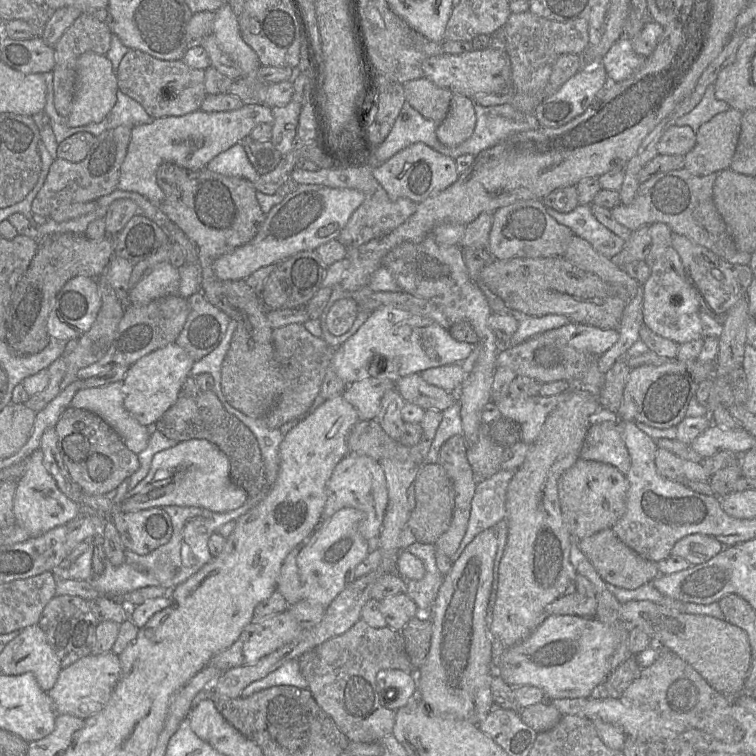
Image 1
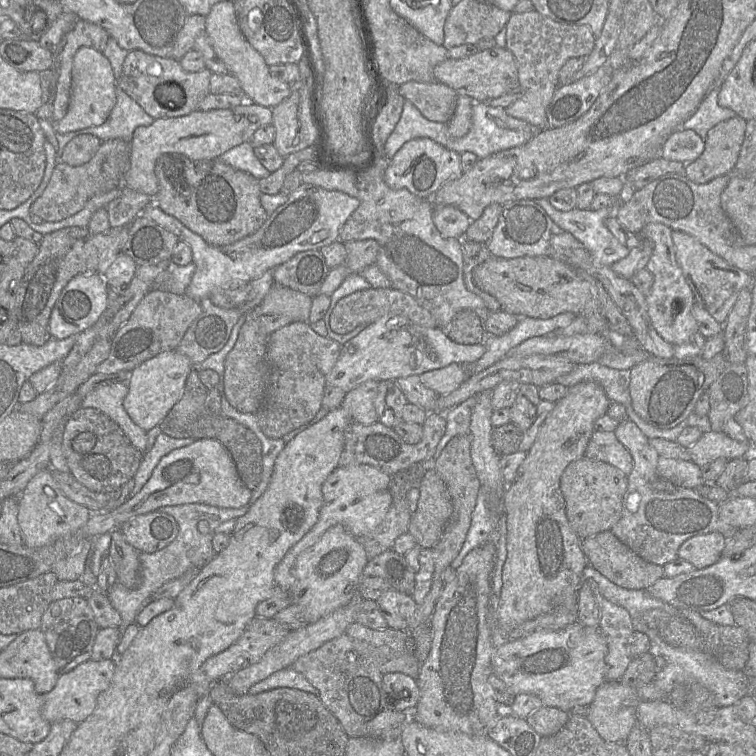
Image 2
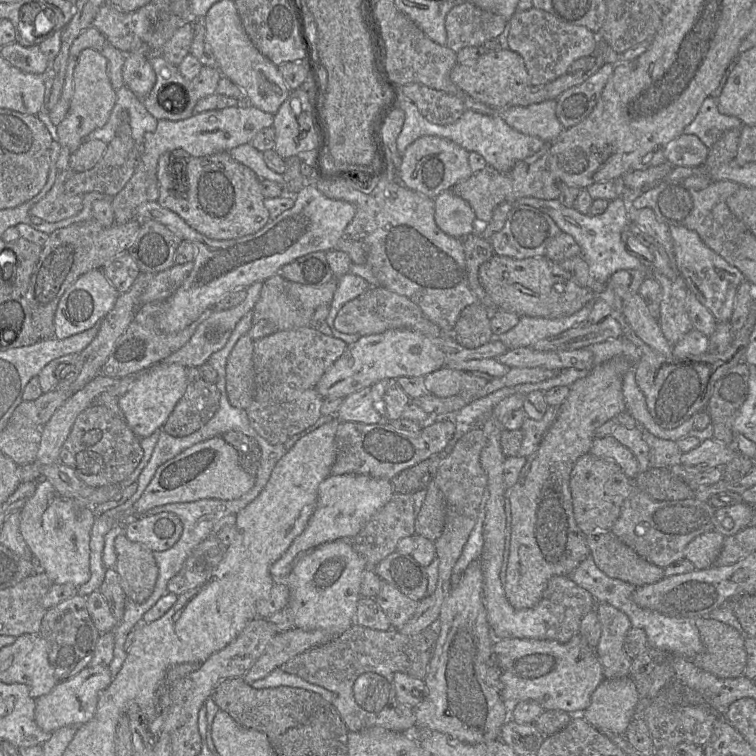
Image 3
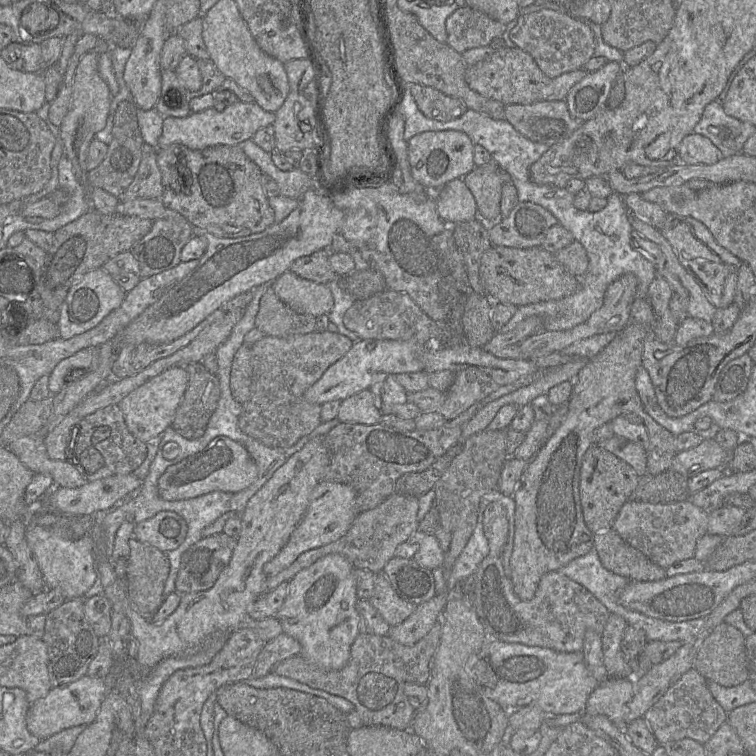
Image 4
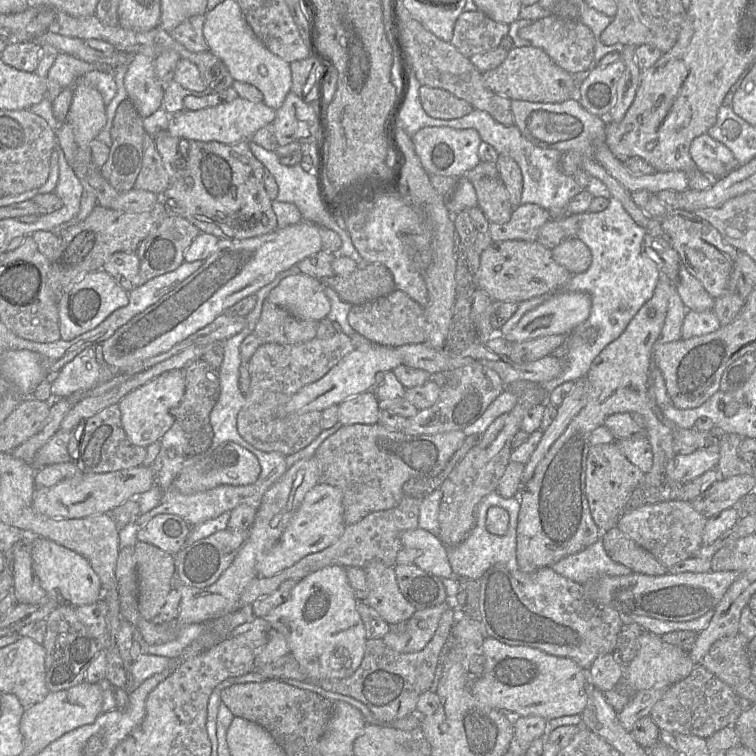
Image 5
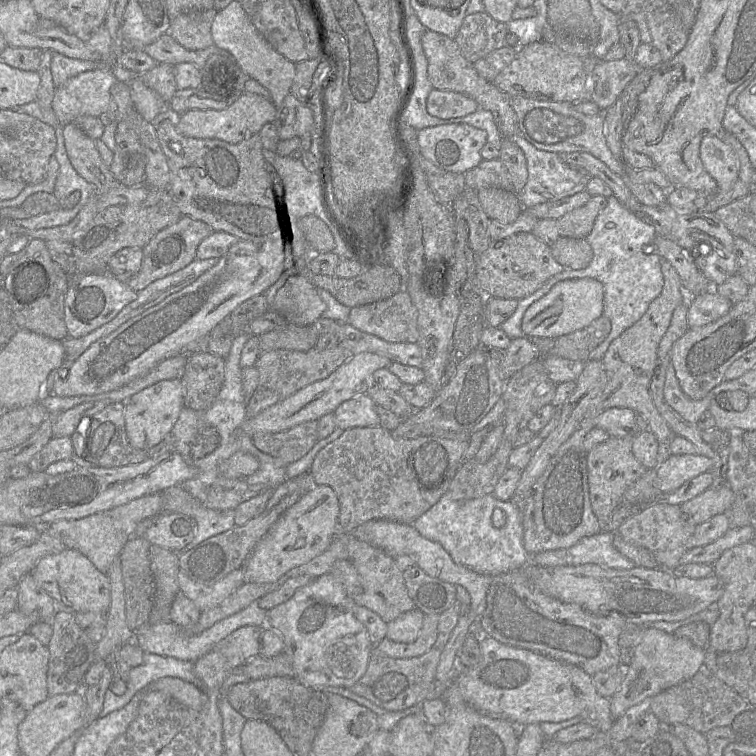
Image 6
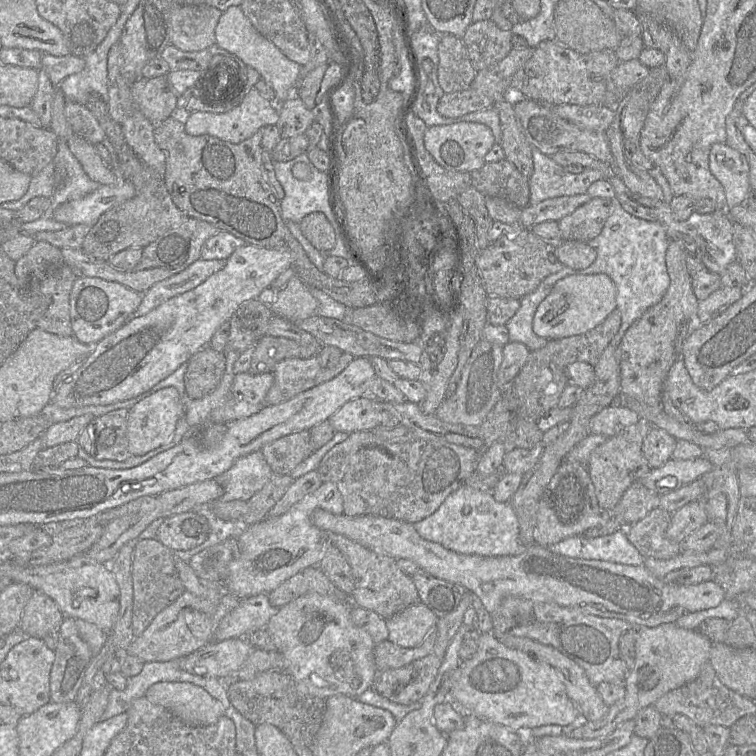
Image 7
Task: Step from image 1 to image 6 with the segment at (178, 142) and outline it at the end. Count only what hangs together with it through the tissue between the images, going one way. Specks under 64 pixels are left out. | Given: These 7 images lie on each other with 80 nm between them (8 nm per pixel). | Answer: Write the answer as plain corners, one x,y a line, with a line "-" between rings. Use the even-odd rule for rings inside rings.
244,92
234,103
224,110
186,110
180,114
176,131
194,139
217,139
229,144
238,144
258,134
267,123
274,123
277,108
259,95

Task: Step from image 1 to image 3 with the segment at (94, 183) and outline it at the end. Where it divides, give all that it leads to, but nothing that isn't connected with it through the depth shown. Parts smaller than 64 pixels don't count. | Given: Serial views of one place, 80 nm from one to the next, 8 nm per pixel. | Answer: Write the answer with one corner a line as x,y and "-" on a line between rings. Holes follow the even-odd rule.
58,171
52,188
30,208
30,216
37,216
46,222
58,222
80,212
83,207
83,195
68,195
64,191
64,184
71,173
76,172

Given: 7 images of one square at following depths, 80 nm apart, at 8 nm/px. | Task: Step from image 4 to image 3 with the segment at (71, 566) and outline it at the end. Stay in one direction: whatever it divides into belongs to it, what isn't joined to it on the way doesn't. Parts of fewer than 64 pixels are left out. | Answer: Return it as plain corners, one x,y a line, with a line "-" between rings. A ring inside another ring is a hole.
40,478
36,481
34,495
20,510
20,532
32,552
38,569
43,571
53,584
72,584
79,588
90,579
90,536
95,519
92,507
62,497
46,479

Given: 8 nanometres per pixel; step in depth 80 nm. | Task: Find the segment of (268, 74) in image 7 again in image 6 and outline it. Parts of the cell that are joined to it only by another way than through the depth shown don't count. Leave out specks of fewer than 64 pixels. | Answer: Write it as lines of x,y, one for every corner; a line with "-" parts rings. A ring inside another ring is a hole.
232,1
227,7
217,12
212,23
211,33
214,45
230,52
237,60
242,71
270,92
272,103
279,109
285,97
290,93
295,77
296,64
272,47
253,25
238,1

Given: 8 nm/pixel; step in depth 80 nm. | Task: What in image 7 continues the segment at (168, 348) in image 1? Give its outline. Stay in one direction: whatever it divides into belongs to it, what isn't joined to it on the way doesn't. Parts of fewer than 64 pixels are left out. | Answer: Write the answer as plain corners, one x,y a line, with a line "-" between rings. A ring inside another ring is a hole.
166,387
141,399
128,410
128,413
128,449
132,456
143,456
169,442
179,418
184,415
184,405
178,390

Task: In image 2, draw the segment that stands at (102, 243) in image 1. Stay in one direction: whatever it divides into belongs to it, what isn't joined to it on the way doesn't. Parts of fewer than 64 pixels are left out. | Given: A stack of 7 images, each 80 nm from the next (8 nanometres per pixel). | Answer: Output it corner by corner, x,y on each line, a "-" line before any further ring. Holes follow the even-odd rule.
73,226
44,235
39,243
39,250
36,256
26,268
21,280
22,317
20,320
20,332
22,343
42,346
50,340
50,316
57,299
68,282
81,273
98,273
103,275
110,263
123,252
127,239
128,226
111,227
107,231
98,234
91,233
87,227

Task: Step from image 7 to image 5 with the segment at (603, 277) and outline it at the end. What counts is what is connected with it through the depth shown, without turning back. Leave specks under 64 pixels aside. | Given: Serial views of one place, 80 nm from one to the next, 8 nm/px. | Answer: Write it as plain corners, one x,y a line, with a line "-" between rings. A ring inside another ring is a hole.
565,290
553,293
543,304
526,312
517,325
503,337
511,343
518,343
549,335
569,335
589,318
591,304
591,296
587,293

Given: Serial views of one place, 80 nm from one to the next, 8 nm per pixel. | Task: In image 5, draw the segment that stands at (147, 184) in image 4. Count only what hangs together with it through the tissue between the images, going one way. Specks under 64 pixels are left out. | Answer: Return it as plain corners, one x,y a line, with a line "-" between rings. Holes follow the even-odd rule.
144,134
143,162
134,188
152,192
159,197
168,188
168,175
157,151
153,136

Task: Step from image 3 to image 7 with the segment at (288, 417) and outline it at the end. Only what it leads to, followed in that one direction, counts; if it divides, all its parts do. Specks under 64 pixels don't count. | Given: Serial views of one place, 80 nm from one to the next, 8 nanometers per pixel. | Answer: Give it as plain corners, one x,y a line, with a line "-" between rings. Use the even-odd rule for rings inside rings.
344,352
334,368
323,367
316,356
287,358
278,362
272,374
274,383
265,397
265,404
276,405
297,394
327,382
341,373
354,357
-
310,430
283,436
261,449
273,473
279,475
290,475
313,451

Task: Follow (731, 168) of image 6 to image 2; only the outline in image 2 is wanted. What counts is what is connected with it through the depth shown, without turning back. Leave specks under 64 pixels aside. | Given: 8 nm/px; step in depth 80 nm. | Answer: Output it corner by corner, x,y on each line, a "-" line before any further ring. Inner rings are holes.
675,130
664,141
659,157
687,164
696,160
704,147
704,140
695,131

